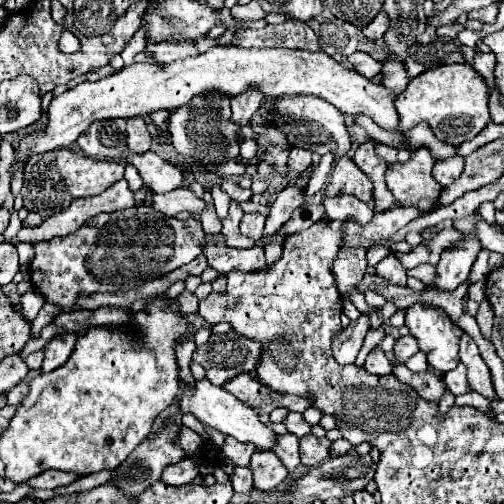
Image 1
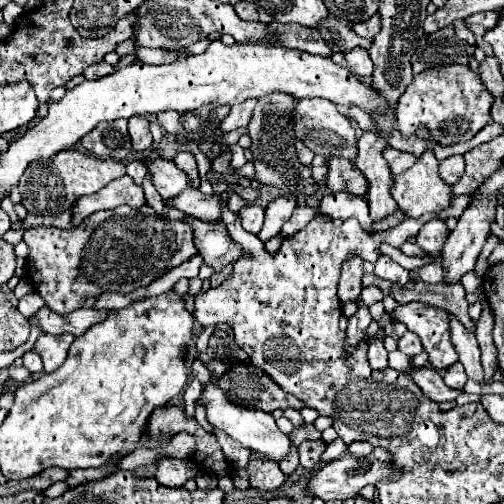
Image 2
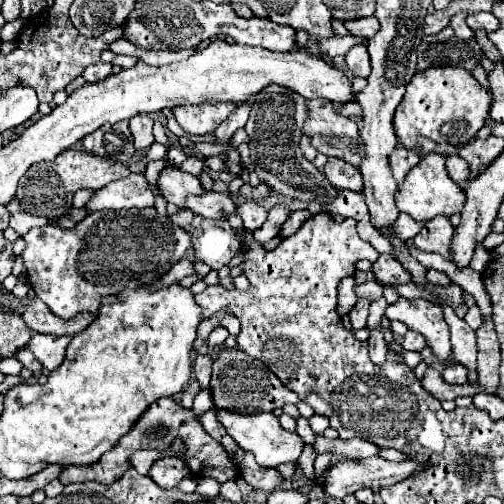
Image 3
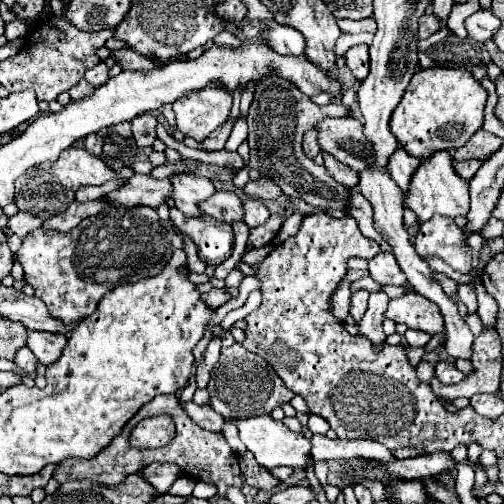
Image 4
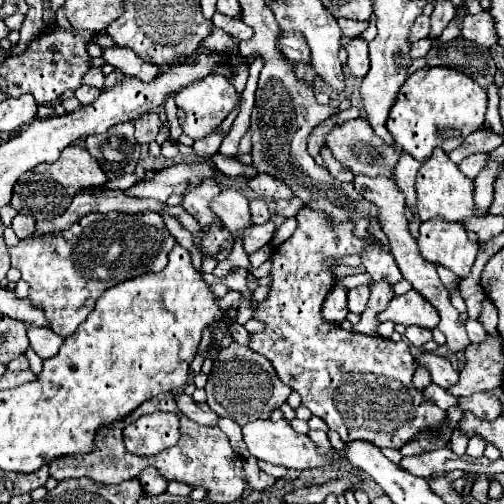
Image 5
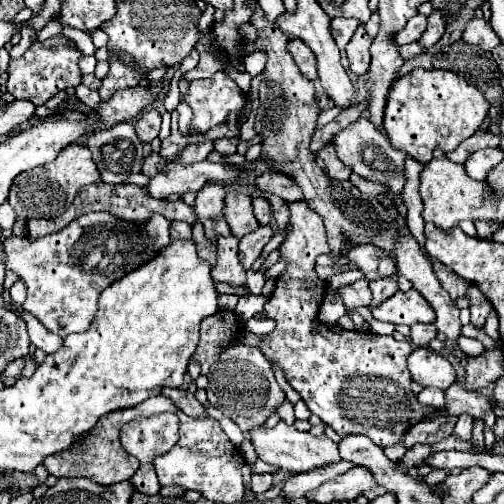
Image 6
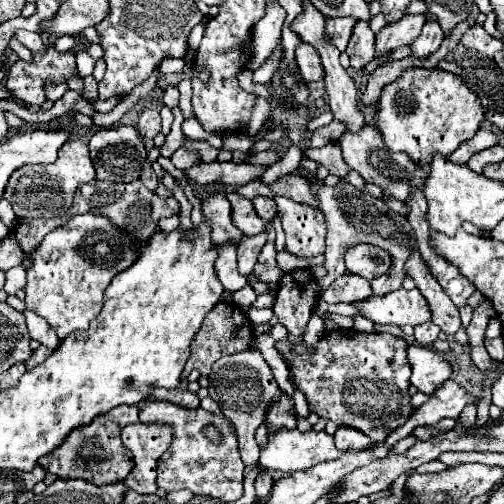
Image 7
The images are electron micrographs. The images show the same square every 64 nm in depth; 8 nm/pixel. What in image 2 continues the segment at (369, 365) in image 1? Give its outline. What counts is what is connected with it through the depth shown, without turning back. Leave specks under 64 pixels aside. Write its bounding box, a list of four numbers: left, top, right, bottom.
[368,340,388,370]

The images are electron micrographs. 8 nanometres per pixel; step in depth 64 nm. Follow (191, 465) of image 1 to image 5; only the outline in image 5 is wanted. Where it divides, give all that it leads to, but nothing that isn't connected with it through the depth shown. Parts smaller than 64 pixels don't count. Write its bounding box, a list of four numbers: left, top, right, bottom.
[138,466,168,494]

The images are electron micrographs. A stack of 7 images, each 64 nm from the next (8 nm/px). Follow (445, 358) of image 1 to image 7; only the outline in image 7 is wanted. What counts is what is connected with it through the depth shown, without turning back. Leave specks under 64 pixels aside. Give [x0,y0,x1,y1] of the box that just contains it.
[356,290,432,326]

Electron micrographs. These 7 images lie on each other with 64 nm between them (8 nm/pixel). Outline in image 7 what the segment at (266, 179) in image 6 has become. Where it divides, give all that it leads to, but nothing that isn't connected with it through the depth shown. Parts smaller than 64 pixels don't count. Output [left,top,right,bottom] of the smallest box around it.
[270,174,316,206]

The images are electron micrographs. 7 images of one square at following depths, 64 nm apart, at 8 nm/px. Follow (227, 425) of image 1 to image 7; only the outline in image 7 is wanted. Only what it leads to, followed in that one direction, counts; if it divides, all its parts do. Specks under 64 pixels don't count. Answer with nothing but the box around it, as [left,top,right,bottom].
[260,428,342,472]

